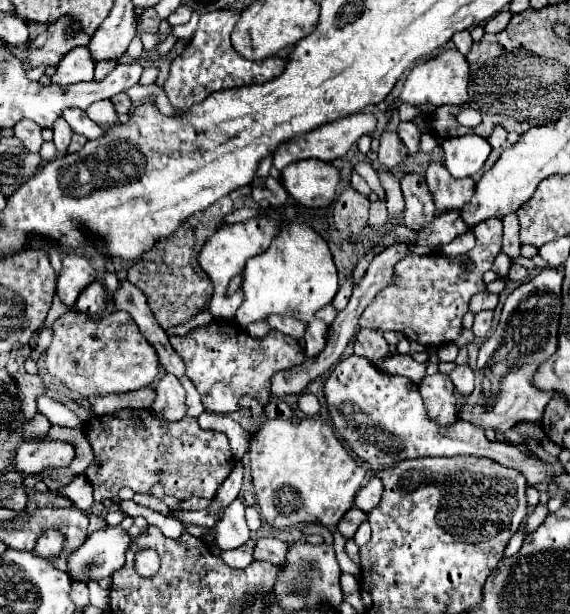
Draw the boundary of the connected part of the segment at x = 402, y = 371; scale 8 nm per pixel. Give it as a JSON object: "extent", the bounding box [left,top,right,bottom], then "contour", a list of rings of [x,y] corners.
{"extent":[376,353,426,384],"contour":[[[398,353],[392,354],[388,360],[376,364],[376,368],[378,368],[380,372],[392,374],[392,376],[396,376],[396,374],[406,376],[406,378],[410,378],[410,380],[416,382],[416,384],[422,380],[422,376],[424,376],[424,372],[426,372],[426,364],[416,362],[410,355]]]}

